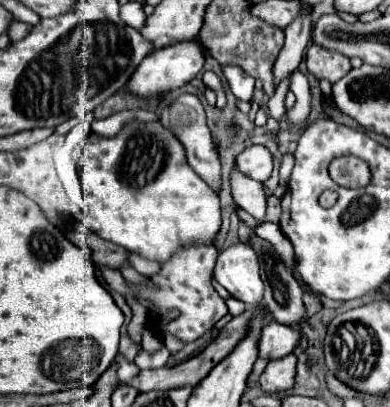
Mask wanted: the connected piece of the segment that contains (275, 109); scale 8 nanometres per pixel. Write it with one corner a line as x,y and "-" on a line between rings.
289,79
279,85
279,89
275,91
275,95
273,95
273,97
269,99
269,103
267,103
267,113
269,113
269,117
273,117
275,121
281,121
281,117
285,115
285,105
283,105
283,101
285,101
287,91
289,91

